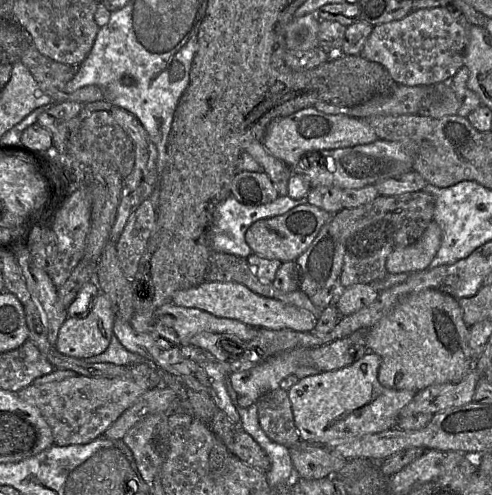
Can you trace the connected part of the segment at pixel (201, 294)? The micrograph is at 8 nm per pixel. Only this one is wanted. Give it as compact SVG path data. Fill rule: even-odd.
M203 282L189 289L176 291L170 303L180 307L196 308L216 317L234 319L255 328L272 331L289 329L312 332L316 323L315 318L308 311L258 295L246 286L235 282Z

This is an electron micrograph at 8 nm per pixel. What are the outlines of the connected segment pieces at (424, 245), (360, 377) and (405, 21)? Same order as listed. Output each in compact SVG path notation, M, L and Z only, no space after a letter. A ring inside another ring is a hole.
M432 220L422 236L413 244L393 251L385 266L389 274L416 273L429 267L441 244L441 229Z
M367 351L348 366L321 371L294 384L288 396L300 439L330 447L394 427L401 410L417 392L383 387L377 378L380 364L379 355Z
M451 7L412 10L400 20L373 26L360 55L381 64L399 85L450 82L463 66L469 27L464 15Z

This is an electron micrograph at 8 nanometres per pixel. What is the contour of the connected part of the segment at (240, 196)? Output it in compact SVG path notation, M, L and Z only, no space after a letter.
M238 171L232 179L230 193L240 203L251 206L268 204L279 197L269 176L263 171Z

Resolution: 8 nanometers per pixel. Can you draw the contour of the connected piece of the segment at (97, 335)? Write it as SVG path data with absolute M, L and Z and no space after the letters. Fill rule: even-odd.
M99 292L87 317L68 317L64 321L55 348L64 355L76 358L89 358L101 354L109 346L114 321L109 296Z

